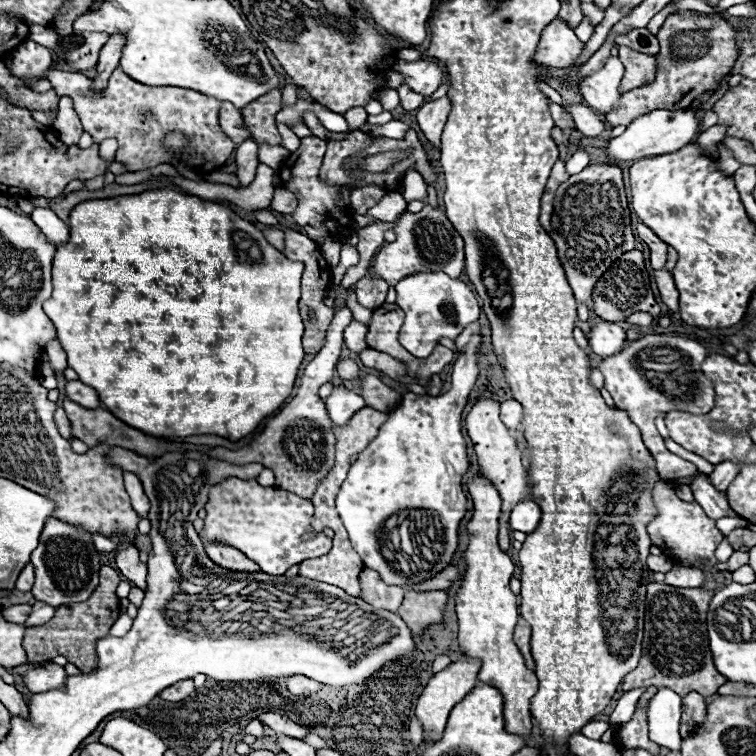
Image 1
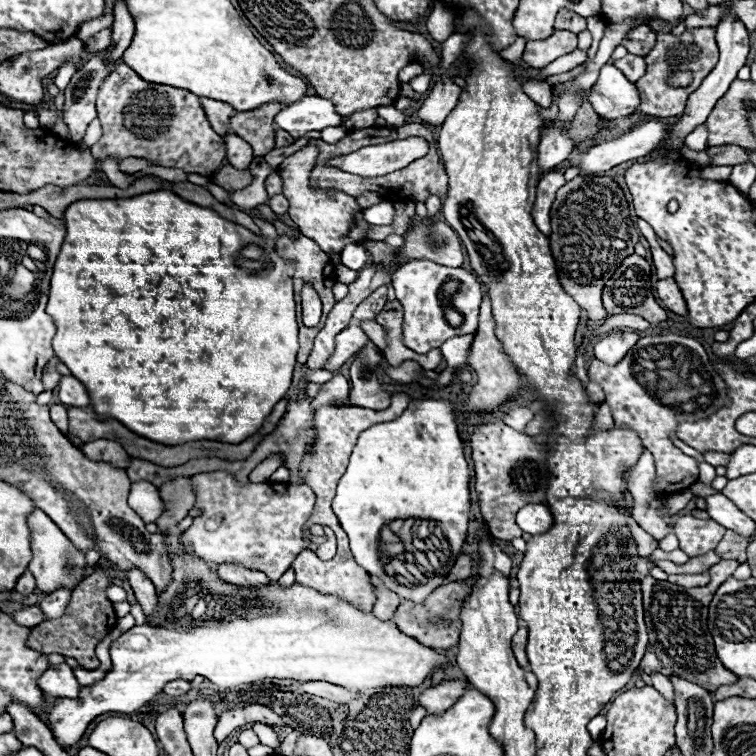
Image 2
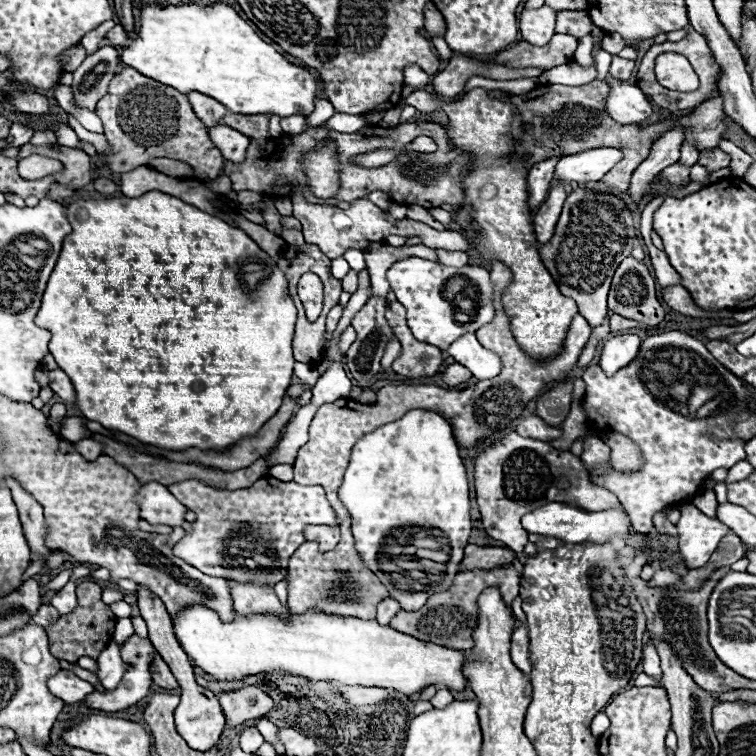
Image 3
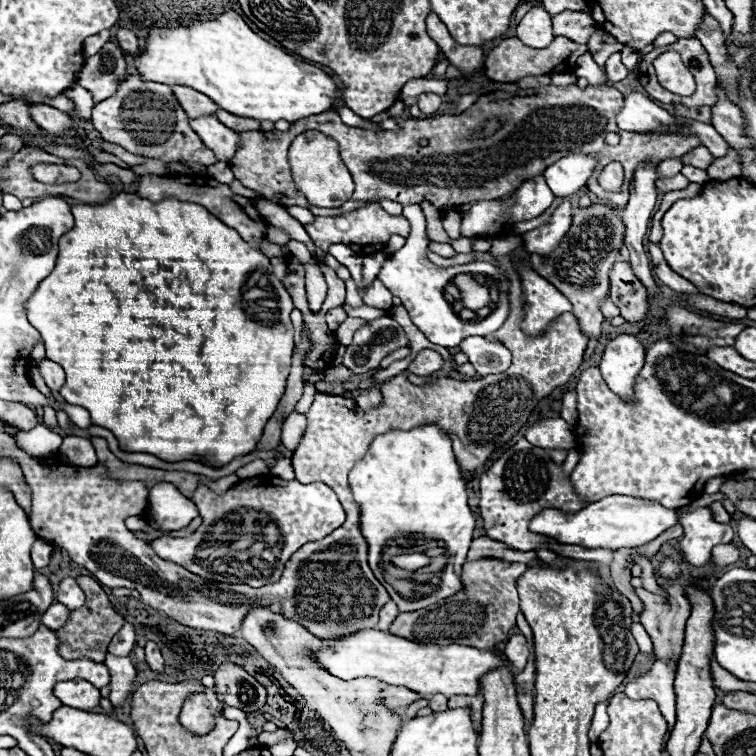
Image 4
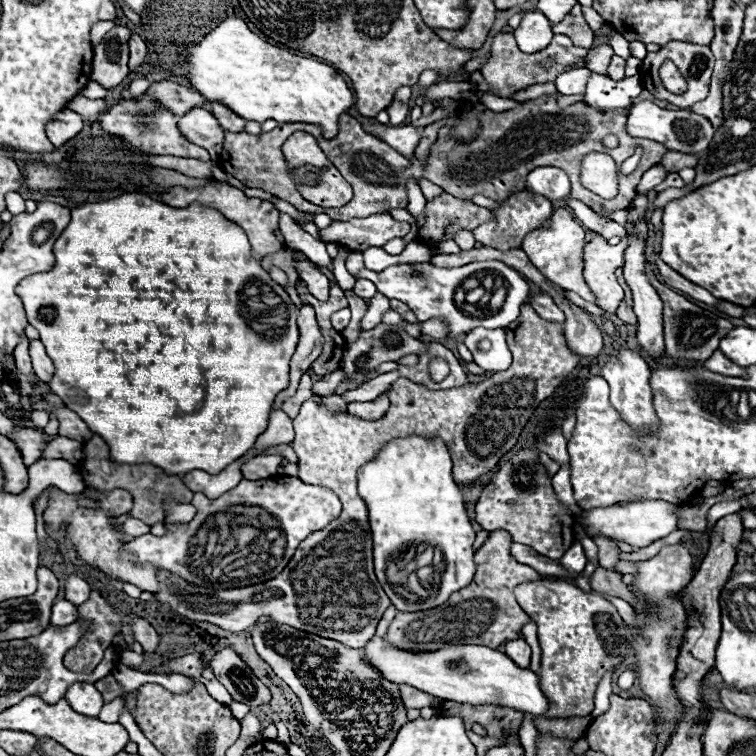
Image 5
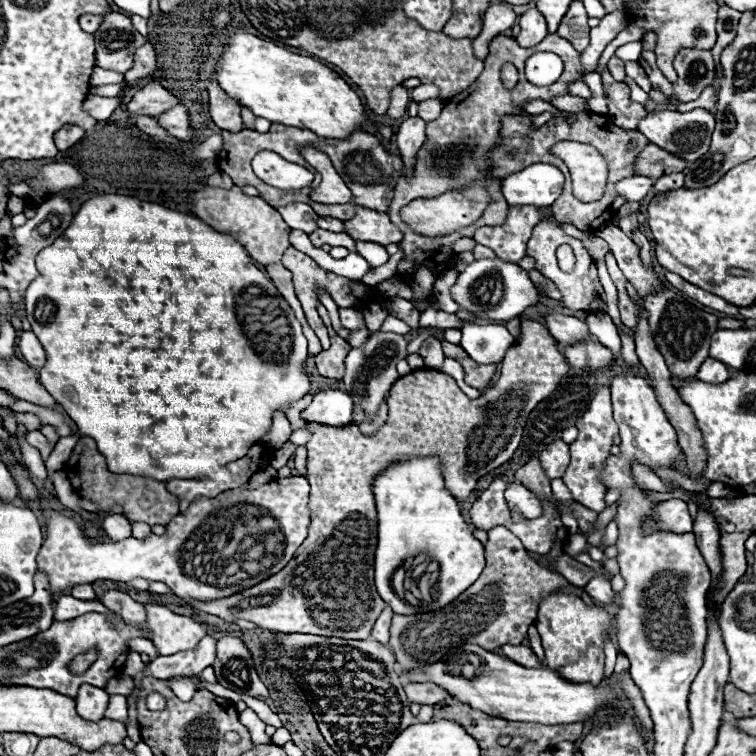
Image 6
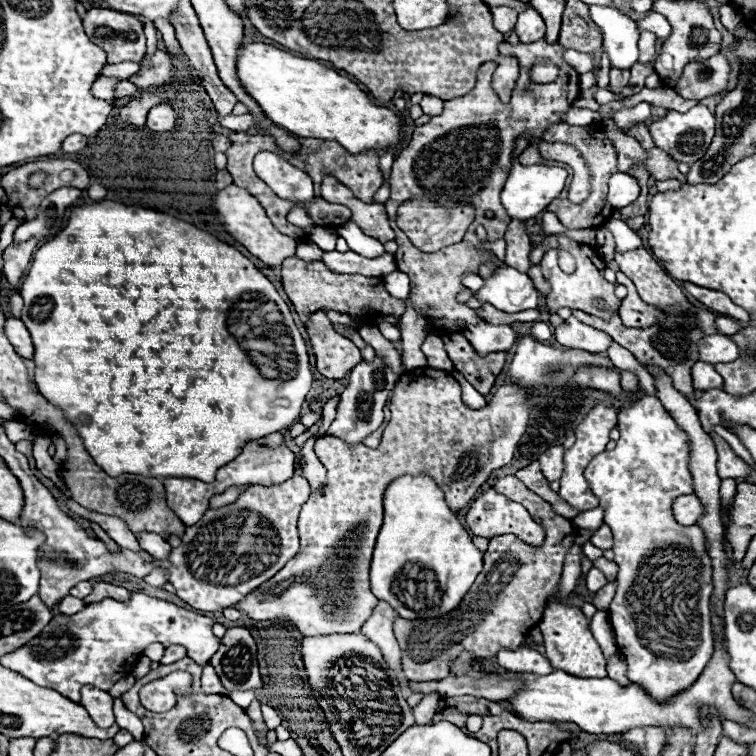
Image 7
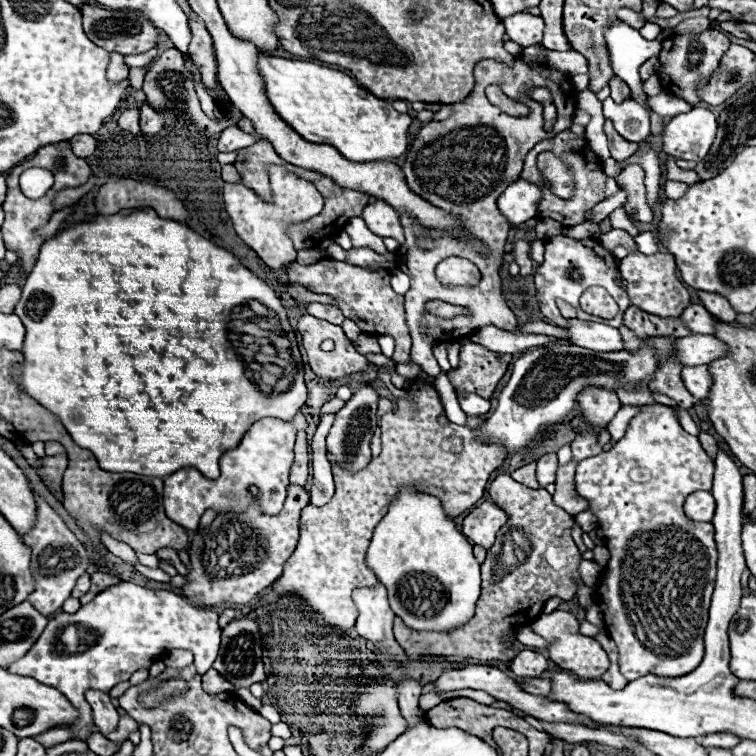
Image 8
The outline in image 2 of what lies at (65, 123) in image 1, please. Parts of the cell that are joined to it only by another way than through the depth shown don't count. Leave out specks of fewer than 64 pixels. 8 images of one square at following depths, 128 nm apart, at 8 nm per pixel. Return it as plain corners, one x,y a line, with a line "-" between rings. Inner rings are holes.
94,54
80,70
76,70
64,90
64,122
70,130
72,142
80,142
86,134
86,126
96,118
94,100
110,72
110,62
102,54

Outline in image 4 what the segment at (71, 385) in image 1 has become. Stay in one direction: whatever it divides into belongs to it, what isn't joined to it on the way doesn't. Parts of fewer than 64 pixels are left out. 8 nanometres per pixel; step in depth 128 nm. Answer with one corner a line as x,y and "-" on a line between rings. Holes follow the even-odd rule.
44,358
44,360
38,362
38,370
40,370
40,374
46,380
46,384
48,384
50,390
58,392
62,388
62,384
64,384
64,370
62,370
60,364

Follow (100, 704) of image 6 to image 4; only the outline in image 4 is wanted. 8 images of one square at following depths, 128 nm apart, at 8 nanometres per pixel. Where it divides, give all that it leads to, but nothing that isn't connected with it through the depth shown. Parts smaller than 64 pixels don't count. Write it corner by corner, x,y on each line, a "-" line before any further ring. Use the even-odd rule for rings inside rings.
66,680
54,686
54,694
64,706
78,710
92,710
100,704
100,690
86,680

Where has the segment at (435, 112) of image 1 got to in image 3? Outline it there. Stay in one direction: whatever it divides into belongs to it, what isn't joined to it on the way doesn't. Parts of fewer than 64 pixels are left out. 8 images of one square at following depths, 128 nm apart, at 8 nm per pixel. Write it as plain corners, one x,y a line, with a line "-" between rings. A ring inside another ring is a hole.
452,52
448,66
434,76
432,86
438,96
442,96
444,100
452,100
456,94
460,94
464,90
464,84
472,76
484,76
484,78
492,78
492,80
518,80
518,78
536,78
542,72
544,72
542,68
512,70
512,68
504,68
498,64
480,62
480,60
460,54
460,52

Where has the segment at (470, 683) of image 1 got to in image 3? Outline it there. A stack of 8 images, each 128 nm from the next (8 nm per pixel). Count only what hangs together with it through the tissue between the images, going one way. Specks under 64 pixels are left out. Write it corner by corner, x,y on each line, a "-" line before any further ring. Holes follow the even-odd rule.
438,690
436,696
430,700
434,708
446,708
450,702
454,700
454,696
448,692
448,690

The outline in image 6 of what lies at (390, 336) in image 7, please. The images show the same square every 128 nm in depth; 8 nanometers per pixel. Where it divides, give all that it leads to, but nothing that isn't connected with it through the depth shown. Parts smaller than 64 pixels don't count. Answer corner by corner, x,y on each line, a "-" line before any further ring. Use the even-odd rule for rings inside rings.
388,316
386,320
384,320
384,324
382,324
382,328
380,330
384,330
384,332
398,332
398,334
410,334
412,332
412,328
408,326
408,324
404,324
400,318
396,318
396,316

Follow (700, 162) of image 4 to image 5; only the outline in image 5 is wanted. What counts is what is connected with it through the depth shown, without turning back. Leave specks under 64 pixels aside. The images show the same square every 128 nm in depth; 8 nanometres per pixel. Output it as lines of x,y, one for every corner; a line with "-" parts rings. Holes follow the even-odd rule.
668,150
666,156
662,156
660,166
668,168
668,172
678,172
682,168
694,168
696,162
698,162
698,156
694,156
694,154
682,154
682,152

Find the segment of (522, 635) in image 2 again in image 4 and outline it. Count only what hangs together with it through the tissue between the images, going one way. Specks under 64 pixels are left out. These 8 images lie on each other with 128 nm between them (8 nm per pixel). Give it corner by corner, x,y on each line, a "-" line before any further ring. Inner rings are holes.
514,634
510,636
506,648
504,648
504,656
510,660
510,664
520,672
526,666
526,658
528,658
528,648
526,648
526,638
522,634

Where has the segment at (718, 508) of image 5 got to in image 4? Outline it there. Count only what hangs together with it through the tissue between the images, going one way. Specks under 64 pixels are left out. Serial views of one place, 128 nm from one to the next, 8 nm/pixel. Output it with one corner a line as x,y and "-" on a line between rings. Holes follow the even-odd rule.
696,508
680,516
684,526
684,538
680,542
684,560
702,566
710,562
710,552
718,544
728,544
734,538
734,528
730,524
720,524
712,518
710,508

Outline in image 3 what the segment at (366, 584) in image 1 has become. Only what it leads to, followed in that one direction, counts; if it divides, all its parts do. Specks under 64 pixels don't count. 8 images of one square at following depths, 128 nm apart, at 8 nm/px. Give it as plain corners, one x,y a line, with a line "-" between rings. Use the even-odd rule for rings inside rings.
392,598
382,600
382,602
378,604
378,616
376,616
378,624
388,626
388,624
390,624
390,620
398,614
398,610
400,610
400,604
398,604
396,600
392,600

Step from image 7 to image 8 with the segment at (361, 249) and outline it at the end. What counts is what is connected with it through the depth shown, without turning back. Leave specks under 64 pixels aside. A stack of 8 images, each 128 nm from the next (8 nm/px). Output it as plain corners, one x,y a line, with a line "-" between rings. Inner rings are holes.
351,218
348,220
348,224
344,226
344,230
352,236
354,246
370,246
374,252
378,252
382,256
388,254
384,242
382,242
382,237
373,234
362,218

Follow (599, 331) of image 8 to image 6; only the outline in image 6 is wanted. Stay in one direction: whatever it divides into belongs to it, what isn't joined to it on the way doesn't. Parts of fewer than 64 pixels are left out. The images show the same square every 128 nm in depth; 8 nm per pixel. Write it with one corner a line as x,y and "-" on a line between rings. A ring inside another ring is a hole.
548,310
546,312
546,324
548,324
550,334
564,346
576,344
582,340
590,340
588,324
574,318
574,316
566,316
566,314
560,314
556,310

